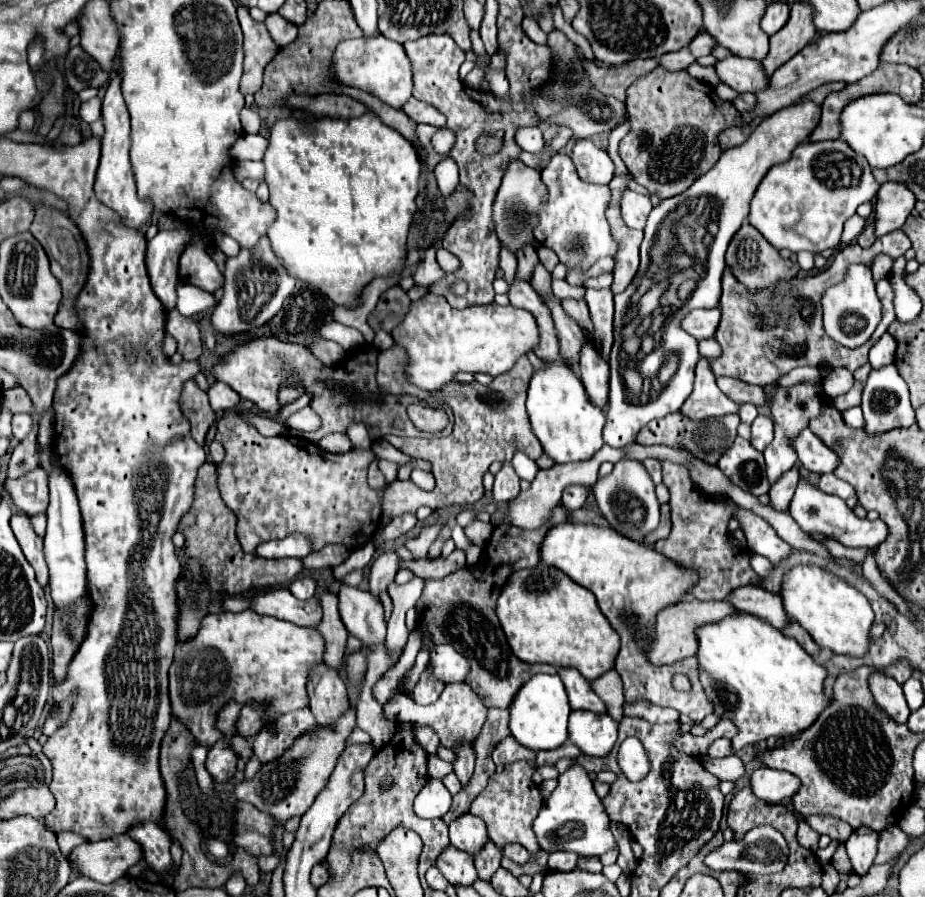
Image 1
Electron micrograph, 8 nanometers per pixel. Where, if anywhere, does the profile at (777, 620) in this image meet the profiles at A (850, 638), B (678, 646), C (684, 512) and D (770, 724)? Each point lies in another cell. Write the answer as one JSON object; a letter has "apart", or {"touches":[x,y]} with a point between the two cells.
{"A":{"touches":[783,607]},"B":{"touches":[732,604]},"C":{"touches":[737,587]},"D":{"touches":[760,617]}}

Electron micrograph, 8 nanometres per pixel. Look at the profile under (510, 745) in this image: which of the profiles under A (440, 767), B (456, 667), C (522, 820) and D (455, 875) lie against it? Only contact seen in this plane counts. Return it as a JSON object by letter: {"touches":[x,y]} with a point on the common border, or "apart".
{"A":"apart","B":"apart","C":{"touches":[517,761]},"D":"apart"}

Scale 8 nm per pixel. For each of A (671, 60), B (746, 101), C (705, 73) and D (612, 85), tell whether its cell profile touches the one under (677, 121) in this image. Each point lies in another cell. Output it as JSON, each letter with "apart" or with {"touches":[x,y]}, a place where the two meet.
{"A":{"touches":[671,70]},"B":{"touches":[734,106]},"C":{"touches":[697,78]},"D":{"touches":[636,80]}}

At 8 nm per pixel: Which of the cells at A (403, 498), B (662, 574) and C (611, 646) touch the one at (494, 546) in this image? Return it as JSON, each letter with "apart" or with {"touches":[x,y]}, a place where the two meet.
{"A":"apart","B":{"touches":[543,537]},"C":{"touches":[503,629]}}

